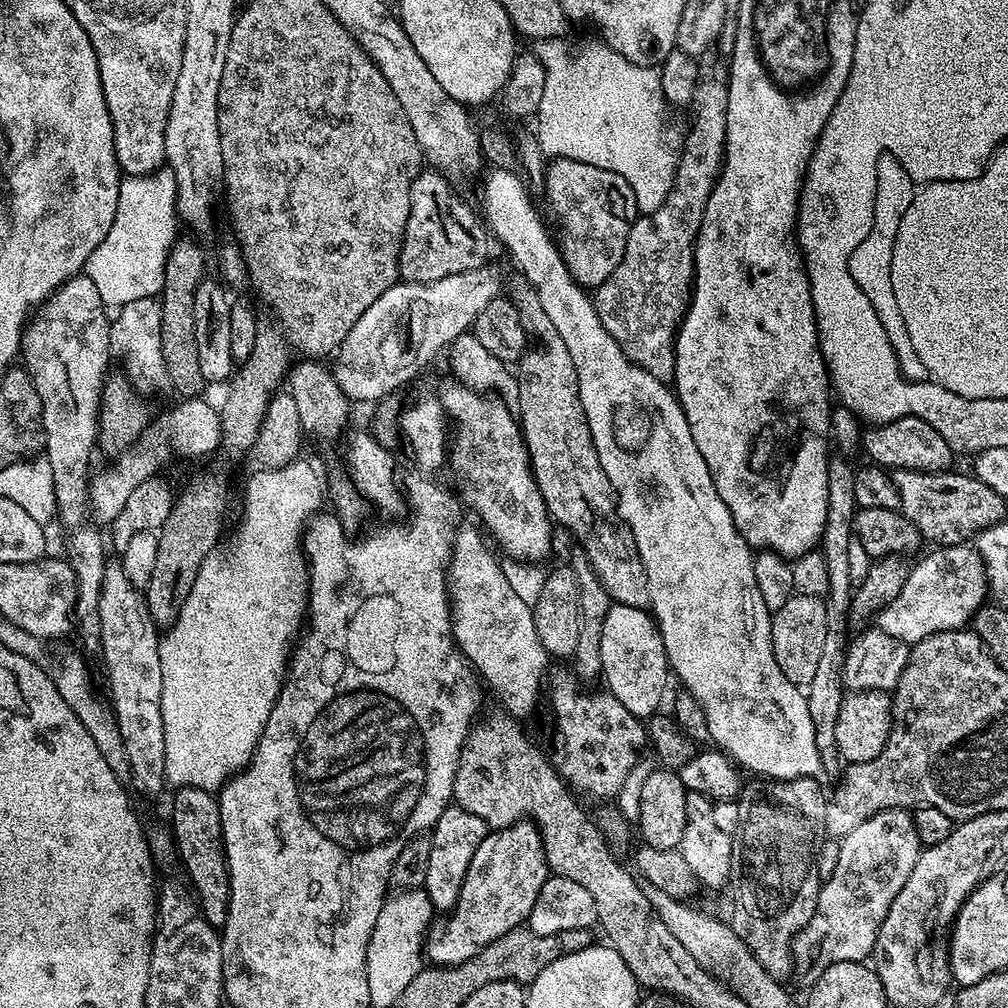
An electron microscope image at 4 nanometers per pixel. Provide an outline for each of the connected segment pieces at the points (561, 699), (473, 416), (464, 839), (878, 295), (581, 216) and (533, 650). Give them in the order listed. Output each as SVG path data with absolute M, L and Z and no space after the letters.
M560 668L553 674L551 671L546 682L555 726L555 753L551 753L551 763L561 779L579 795L611 799L620 791L626 774L640 758L638 751L645 747L647 741L645 725L628 712L611 692L580 692L578 676L567 670Z
M451 382L438 392L438 399L444 407L447 419L456 423L456 436L450 440L450 468L460 477L456 484L460 487L459 499L465 509L473 508L479 523L486 529L487 535L496 539L495 547L508 555L512 562L540 562L552 552L552 528L542 494L536 480L532 477L532 466L528 462L528 447L524 445L524 436L520 432L517 417L503 400L483 392L475 392L459 382Z
M449 806L438 818L436 827L431 829L432 845L430 846L430 863L426 866L426 882L423 891L430 898L433 909L451 910L462 890L462 882L466 878L466 870L470 866L470 858L474 858L474 850L489 834L489 827L478 814L470 814L470 810L462 810Z
M872 225L866 238L851 252L850 274L870 304L874 306L875 313L878 314L879 321L882 322L883 329L887 332L887 338L894 346L900 371L908 380L928 380L928 371L922 366L917 354L914 353L910 336L905 330L905 323L899 313L898 302L895 301L894 288L890 281L890 258L893 256L893 242L896 236L895 228L875 228Z
M553 159L543 173L543 180L548 204L556 211L564 231L562 255L569 274L581 288L595 290L614 274L618 262L622 262L626 238L638 215L634 190L630 190L630 182L626 182L622 174L590 166L581 160Z
M457 527L454 532L452 557L448 559L446 569L450 585L452 634L464 659L471 663L473 669L482 677L483 683L487 687L489 684L496 691L497 698L504 703L503 711L513 717L524 718L527 712L535 710L540 694L542 698L542 681L546 676L544 667L550 663L550 657L538 638L538 630L532 617L532 604L524 600L519 592L515 592L510 582L506 582L501 561L498 562L492 557L493 549L484 545L485 537L481 529L476 528Z

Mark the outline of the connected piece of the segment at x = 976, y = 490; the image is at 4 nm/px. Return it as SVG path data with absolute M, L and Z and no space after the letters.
M898 468L891 473L898 490L900 512L920 531L927 543L929 540L929 545L963 545L971 541L981 528L988 528L1005 519L1006 500L1003 497L974 475L963 476L956 471L919 472Z

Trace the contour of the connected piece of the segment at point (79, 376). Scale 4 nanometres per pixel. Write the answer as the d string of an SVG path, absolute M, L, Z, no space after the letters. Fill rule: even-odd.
M85 274L71 276L35 309L30 322L24 325L24 337L20 339L23 367L34 382L34 390L38 390L38 398L42 398L42 452L50 462L50 470L54 470L58 520L68 528L76 528L68 536L66 553L67 562L76 575L74 632L76 628L84 643L83 651L94 654L100 652L98 606L106 563L106 540L100 537L99 527L91 528L84 523L90 520L88 467L92 464L92 448L94 452L98 444L100 397L109 375L108 356L112 352L110 316L104 312L108 313L94 282Z

